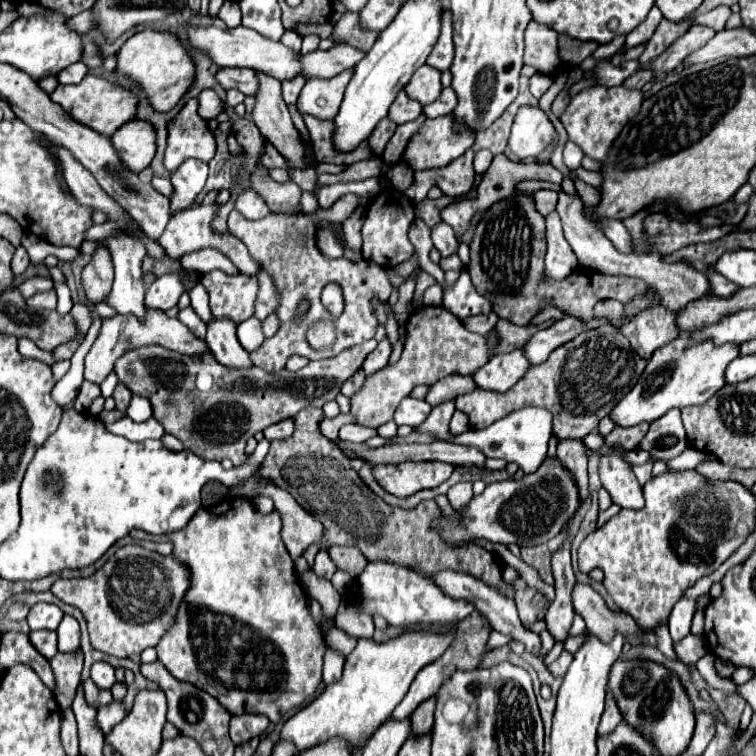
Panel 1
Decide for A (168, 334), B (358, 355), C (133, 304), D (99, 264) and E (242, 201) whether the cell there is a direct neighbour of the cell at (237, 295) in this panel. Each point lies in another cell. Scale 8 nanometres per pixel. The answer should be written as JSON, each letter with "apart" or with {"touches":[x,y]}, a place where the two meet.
{"A":"apart","B":{"touches":[227,318]},"C":"apart","D":"apart","E":"apart"}

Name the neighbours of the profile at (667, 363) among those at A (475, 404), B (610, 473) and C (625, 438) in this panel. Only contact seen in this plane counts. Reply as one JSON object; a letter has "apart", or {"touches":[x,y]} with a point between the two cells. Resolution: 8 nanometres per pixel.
{"A":{"touches":[629,389]},"B":"apart","C":{"touches":[633,425]}}

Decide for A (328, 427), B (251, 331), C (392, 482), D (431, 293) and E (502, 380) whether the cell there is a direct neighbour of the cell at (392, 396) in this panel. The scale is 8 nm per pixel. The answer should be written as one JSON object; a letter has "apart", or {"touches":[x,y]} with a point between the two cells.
{"A":{"touches":[353,417]},"B":"apart","C":"apart","D":{"touches":[433,305]},"E":{"touches":[482,365]}}

